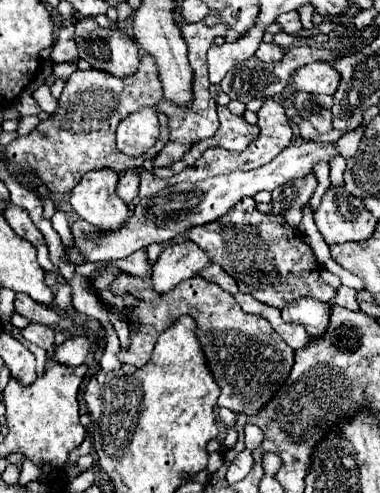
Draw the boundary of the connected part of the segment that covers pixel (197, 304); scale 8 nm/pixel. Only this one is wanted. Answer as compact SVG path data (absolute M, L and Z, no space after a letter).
M116 268L100 270L94 274L90 278L90 286L106 306L116 306L128 320L140 320L140 332L132 336L130 350L118 354L122 364L142 368L150 360L154 342L160 332L164 332L178 316L190 314L198 322L200 344L204 346L204 354L208 358L208 366L216 378L216 384L222 390L218 406L230 408L234 412L256 414L290 374L290 368L294 364L294 350L290 346L284 346L284 340L272 330L270 322L256 314L246 314L226 290L212 282L206 282L200 276L192 276L176 284L164 296L152 290L150 280L130 276Z

